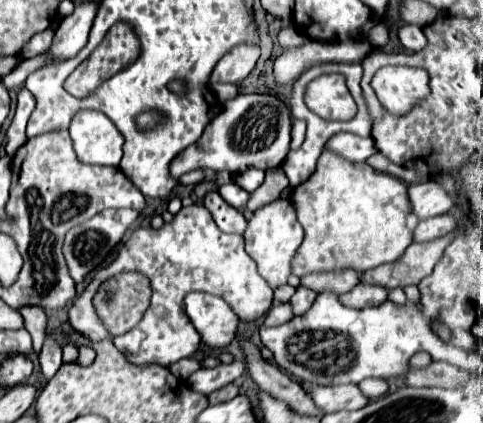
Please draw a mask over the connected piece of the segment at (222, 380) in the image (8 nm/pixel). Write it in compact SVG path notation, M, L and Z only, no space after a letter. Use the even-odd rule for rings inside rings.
M234 359L232 363L222 363L214 369L198 369L196 373L192 373L188 377L188 385L192 381L192 389L202 393L202 395L210 395L212 391L218 391L220 387L232 383L234 379L238 379L242 373L246 371L244 361Z

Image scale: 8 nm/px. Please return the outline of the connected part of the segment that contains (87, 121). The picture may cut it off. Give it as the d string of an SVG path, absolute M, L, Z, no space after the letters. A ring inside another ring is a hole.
M82 111L70 123L74 151L82 163L118 167L124 138L112 121L97 111Z

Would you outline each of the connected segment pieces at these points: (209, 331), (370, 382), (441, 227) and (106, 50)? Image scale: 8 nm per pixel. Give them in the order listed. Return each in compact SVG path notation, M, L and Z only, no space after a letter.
M190 291L186 293L184 303L190 321L206 345L226 347L236 337L240 319L222 297Z
M364 379L362 383L358 383L358 387L362 389L362 393L366 397L380 397L382 393L388 393L388 383L384 379Z
M452 213L424 219L424 221L420 221L418 229L414 231L414 235L416 235L414 241L430 241L434 237L442 237L442 235L454 231L454 227L456 227L456 217Z
M118 23L110 29L110 33L106 33L102 45L98 45L98 49L66 79L64 88L76 97L86 97L102 81L118 73L118 69L130 65L130 61L138 57L138 51L138 37L134 37L130 25Z

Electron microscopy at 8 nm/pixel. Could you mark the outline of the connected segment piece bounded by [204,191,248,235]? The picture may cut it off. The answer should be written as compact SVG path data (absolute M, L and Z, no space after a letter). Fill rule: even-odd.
M210 191L204 199L204 207L212 213L216 225L224 231L224 233L238 233L242 235L246 231L246 217L242 215L242 211L234 209L232 205L228 205L218 191Z

